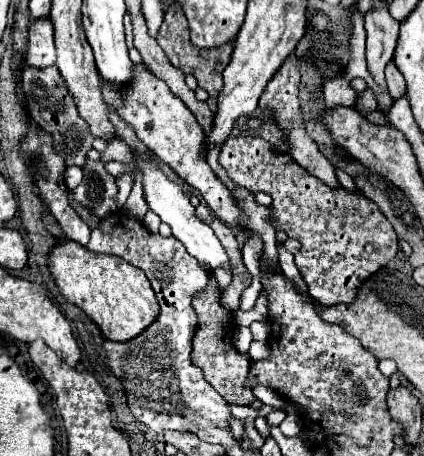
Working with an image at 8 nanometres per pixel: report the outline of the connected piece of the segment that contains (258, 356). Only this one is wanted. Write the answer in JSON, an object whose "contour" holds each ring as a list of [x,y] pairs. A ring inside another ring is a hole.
{"contour":[[[252,340],[252,344],[250,344],[250,350],[248,350],[248,354],[250,354],[250,358],[252,360],[262,360],[262,358],[268,358],[268,344],[266,342],[258,342],[258,340]]]}

